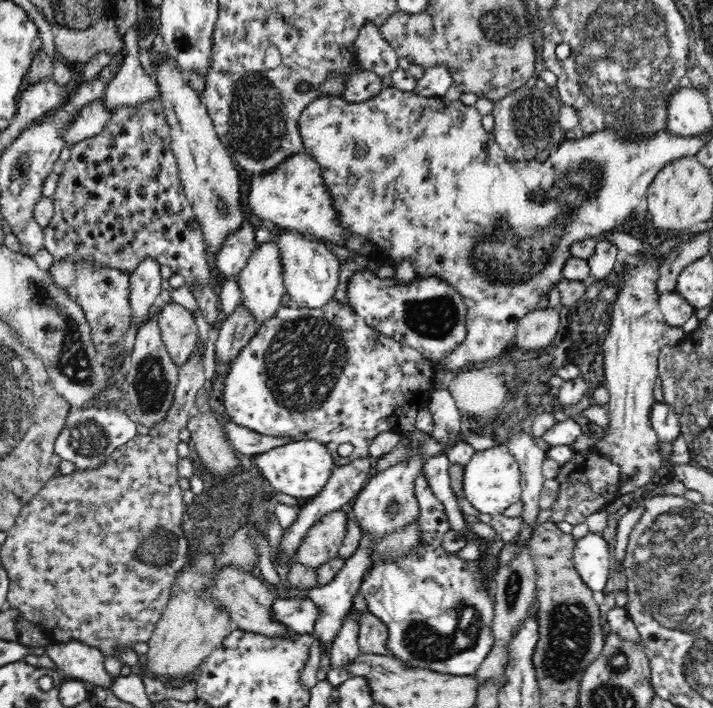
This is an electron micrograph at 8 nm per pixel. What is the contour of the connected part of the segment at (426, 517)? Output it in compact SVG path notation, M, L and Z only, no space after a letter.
M423 469L414 480L415 497L419 502L422 546L418 552L400 562L380 562L366 571L361 582L362 595L369 604L369 612L384 622L389 630L388 649L392 656L408 667L424 668L437 673L454 676L475 676L482 662L494 648L492 621L494 602L483 584L476 562L463 562L444 550L442 540L450 525L444 513L444 505L432 494Z

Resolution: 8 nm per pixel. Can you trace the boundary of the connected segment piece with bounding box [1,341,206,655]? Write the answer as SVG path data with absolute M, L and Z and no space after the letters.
M196 342L194 352L189 358L179 366L179 379L177 382L175 397L165 421L161 422L161 430L156 437L136 435L125 445L118 447L111 457L98 468L85 471L73 471L68 475L57 474L50 478L36 496L30 499L20 510L19 516L15 519L12 529L2 535L1 544L1 562L4 565L8 577L10 577L9 592L7 593L7 606L19 610L24 618L38 625L43 629L50 642L70 642L72 639L78 639L85 642L88 646L98 648L104 655L113 655L113 648L116 644L132 647L135 642L147 642L156 628L157 622L162 616L162 610L166 608L170 600L171 590L176 572L182 570L189 562L189 540L183 530L182 518L187 514L186 506L182 498L182 488L178 485L178 443L181 441L178 434L182 428L186 428L186 422L192 414L194 400L198 396L198 390L204 388L206 376L204 375L204 352L206 342Z

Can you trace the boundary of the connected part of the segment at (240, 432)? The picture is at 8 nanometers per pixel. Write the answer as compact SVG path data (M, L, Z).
M216 413L218 413L219 420L223 423L223 429L234 450L249 457L264 454L266 451L272 450L277 446L284 446L285 444L304 439L301 436L298 436L298 438L292 438L291 436L280 438L258 434L252 430L236 425L236 423L228 420L224 413Z

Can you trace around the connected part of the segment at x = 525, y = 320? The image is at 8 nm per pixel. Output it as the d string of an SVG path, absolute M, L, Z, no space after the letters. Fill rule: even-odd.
M537 305L530 311L517 323L515 340L517 346L525 350L532 350L532 348L540 350L542 346L548 346L556 338L561 312L549 305L545 308Z

